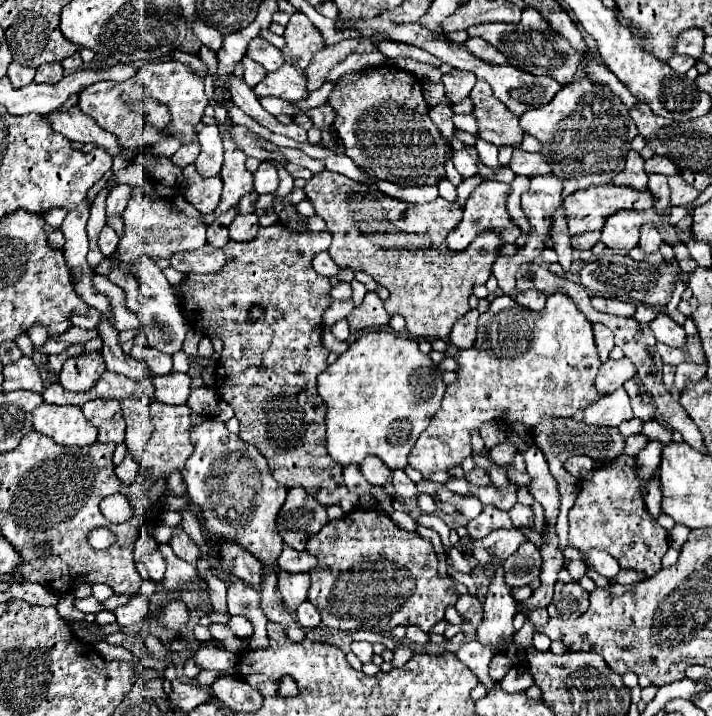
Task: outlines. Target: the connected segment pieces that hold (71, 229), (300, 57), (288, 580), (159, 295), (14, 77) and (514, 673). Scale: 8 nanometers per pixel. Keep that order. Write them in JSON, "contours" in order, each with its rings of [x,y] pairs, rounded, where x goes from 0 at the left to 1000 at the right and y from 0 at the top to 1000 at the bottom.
{"contours":[[[[114,282],[105,293],[100,293],[86,316],[86,324],[91,331],[88,344],[88,355],[103,388],[105,388],[105,405],[111,408],[111,413],[117,413],[117,419],[136,430],[139,436],[145,436],[147,441],[153,441],[153,419],[145,411],[133,411],[128,402],[128,388],[131,388],[131,377],[122,372],[122,349],[125,349],[125,338],[122,338],[122,324],[119,324],[119,313],[125,304],[125,288],[119,282]]],[[[426,17],[409,20],[409,28],[400,39],[400,59],[403,59],[397,67],[400,87],[417,95],[431,95],[440,75],[456,64],[451,45]]],[[[392,796],[392,818],[389,821],[392,821],[392,827],[397,832],[397,841],[403,844],[406,855],[414,855],[417,846],[431,838],[434,802],[431,799],[409,802],[409,799]]],[[[195,358],[195,363],[190,363],[190,388],[195,397],[195,436],[192,439],[195,439],[195,447],[201,453],[209,480],[232,494],[251,492],[265,455],[263,455],[251,419],[246,416],[246,408],[240,405],[235,388],[229,385],[226,374],[209,358]]],[[[18,89],[13,92],[13,101],[10,101],[10,109],[15,112],[15,117],[21,123],[32,123],[38,117],[46,115],[46,106],[49,106],[49,95],[32,95],[27,89]]],[[[726,927],[712,939],[712,944],[701,955],[709,966],[729,966],[729,964],[735,966],[735,964],[749,958],[749,947],[735,927]]]]}

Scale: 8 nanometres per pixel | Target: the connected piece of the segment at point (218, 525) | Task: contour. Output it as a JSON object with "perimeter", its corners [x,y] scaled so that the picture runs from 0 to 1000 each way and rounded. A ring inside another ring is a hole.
{"perimeter":[[[285,581],[282,592],[268,595],[271,634],[263,640],[260,656],[254,659],[268,698],[282,707],[288,721],[288,749],[294,757],[296,793],[308,796],[305,768],[299,757],[308,751],[330,754],[347,765],[358,779],[386,788],[397,765],[397,754],[386,737],[386,723],[400,701],[403,682],[386,673],[378,659],[375,642],[353,620],[341,617],[333,606],[324,606],[313,589],[299,581]]]}

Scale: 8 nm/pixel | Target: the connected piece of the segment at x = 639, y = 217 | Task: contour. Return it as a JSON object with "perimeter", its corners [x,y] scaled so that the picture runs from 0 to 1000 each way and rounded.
{"perimeter":[[[914,291],[909,296],[864,296],[864,302],[853,302],[847,321],[844,321],[844,338],[864,349],[886,349],[897,338],[897,318],[906,310],[923,310],[926,299]]]}

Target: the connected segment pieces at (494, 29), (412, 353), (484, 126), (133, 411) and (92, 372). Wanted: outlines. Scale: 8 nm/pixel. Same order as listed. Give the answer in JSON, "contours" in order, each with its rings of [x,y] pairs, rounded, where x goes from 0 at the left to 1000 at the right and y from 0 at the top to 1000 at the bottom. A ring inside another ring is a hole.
{"contours":[[[[737,11],[735,22],[726,34],[690,34],[690,45],[687,53],[681,53],[687,61],[692,61],[701,73],[706,73],[715,84],[718,92],[735,98],[735,101],[746,101],[746,103],[768,103],[774,109],[779,109],[785,117],[799,117],[805,112],[805,103],[813,95],[816,78],[819,73],[805,70],[794,53],[782,50],[768,31],[757,22],[757,17],[751,11]]],[[[518,464],[504,469],[487,492],[482,492],[448,528],[445,547],[456,561],[456,595],[459,595],[459,631],[476,648],[504,648],[513,637],[535,640],[544,654],[566,656],[572,637],[583,623],[588,606],[600,598],[608,578],[617,573],[625,550],[625,534],[619,517],[594,494],[586,475],[572,466],[552,464]]],[[[670,115],[662,128],[662,142],[667,145],[664,162],[673,170],[673,190],[684,198],[729,198],[735,184],[729,179],[729,165],[718,162],[701,140],[690,131],[684,115]]],[[[209,556],[195,559],[167,559],[173,584],[178,589],[178,606],[176,620],[181,631],[190,637],[192,645],[198,645],[198,631],[206,623],[206,615],[212,609],[212,584],[209,584]]],[[[125,492],[97,500],[83,522],[83,534],[100,547],[122,547],[145,520],[147,506],[142,492]]]]}

